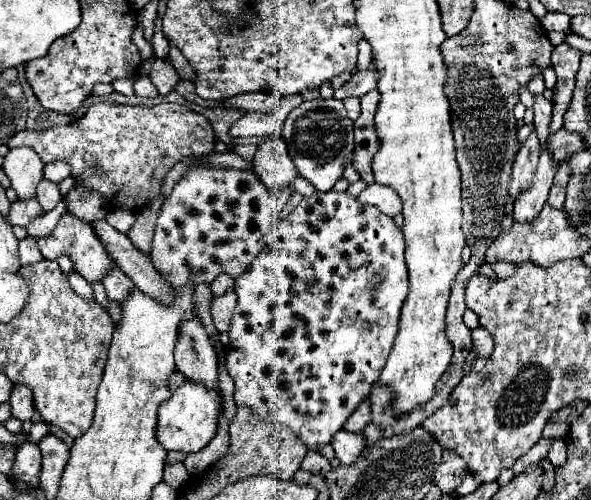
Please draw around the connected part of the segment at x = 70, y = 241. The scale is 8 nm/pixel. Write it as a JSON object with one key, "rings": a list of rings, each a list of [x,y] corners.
{"rings":[[[65,213],[61,217],[61,221],[57,223],[55,231],[49,237],[39,239],[37,243],[39,243],[39,249],[41,249],[41,253],[43,253],[45,259],[57,259],[59,255],[67,255],[73,261],[75,271],[79,271],[89,283],[93,283],[95,279],[101,279],[111,269],[111,257],[103,249],[103,243],[95,237],[91,225],[85,223],[85,221],[81,221],[79,217],[75,217],[71,213]]]}

